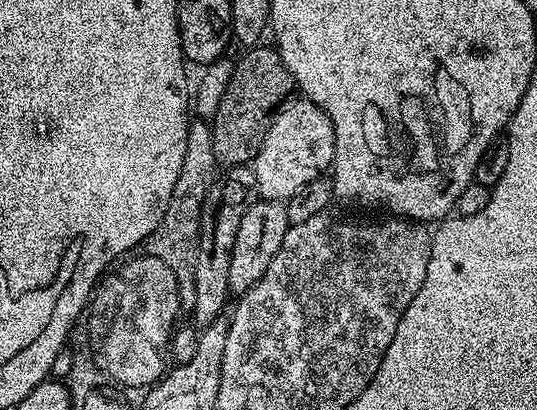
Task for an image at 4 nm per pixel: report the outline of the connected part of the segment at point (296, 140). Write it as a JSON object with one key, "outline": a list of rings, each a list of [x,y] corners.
{"outline":[[[305,100],[291,101],[274,117],[274,123],[260,144],[252,169],[256,176],[259,199],[282,202],[296,196],[304,184],[323,177],[334,164],[334,129],[332,120],[319,106]]]}

